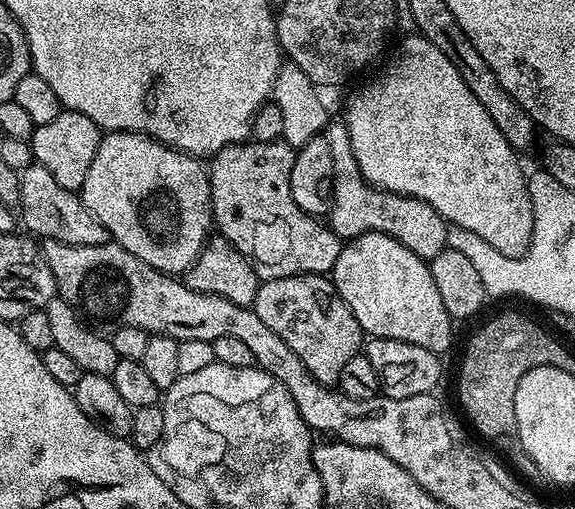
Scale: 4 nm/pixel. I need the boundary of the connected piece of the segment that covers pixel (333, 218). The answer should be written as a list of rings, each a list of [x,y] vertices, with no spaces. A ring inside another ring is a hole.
[[[331,121],[324,130],[324,137],[328,140],[328,148],[332,148],[334,169],[334,202],[330,205],[328,225],[339,238],[349,240],[368,232],[380,232],[400,240],[408,252],[416,252],[416,256],[427,260],[447,249],[448,223],[438,215],[436,208],[432,208],[432,204],[424,204],[424,200],[406,198],[387,190],[377,190],[366,183],[356,164],[345,121]]]

